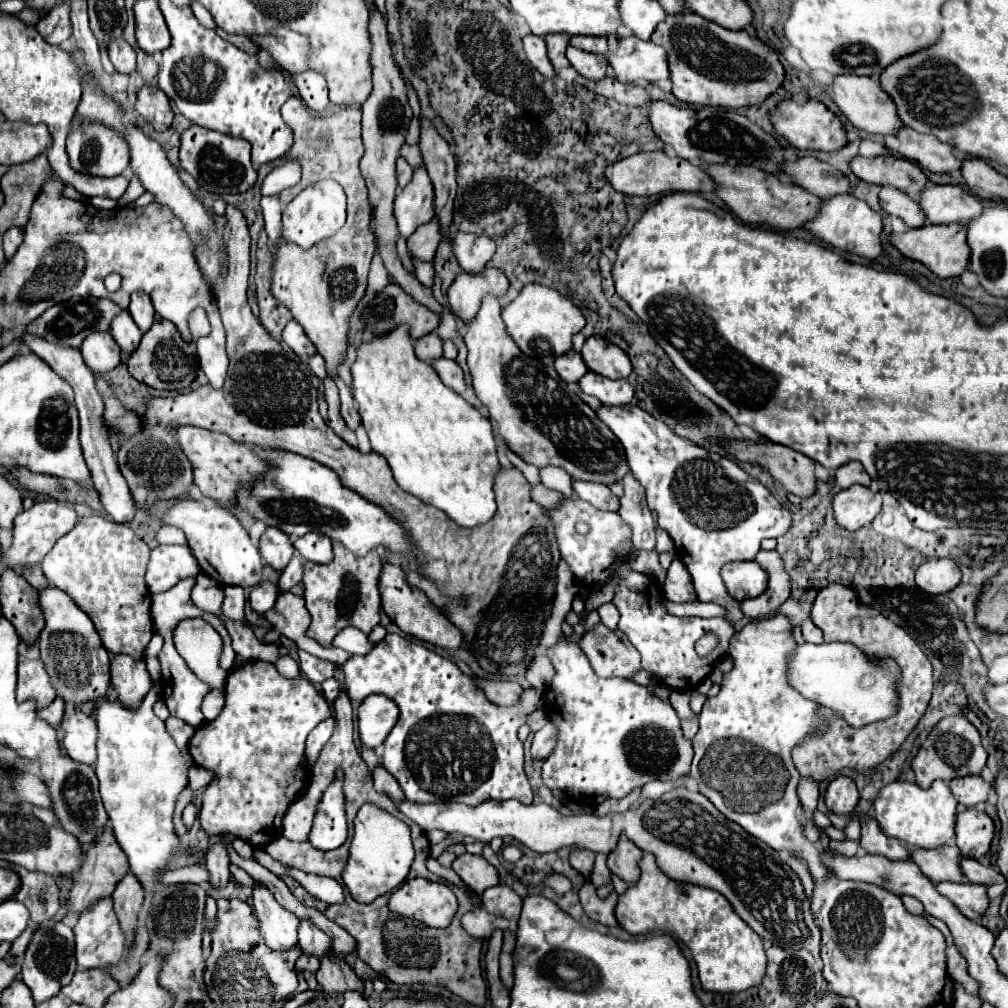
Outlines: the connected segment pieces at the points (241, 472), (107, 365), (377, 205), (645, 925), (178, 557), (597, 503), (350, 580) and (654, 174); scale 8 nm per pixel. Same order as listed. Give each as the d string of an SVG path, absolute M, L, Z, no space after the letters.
M179 426L175 430L175 436L179 448L185 452L187 460L191 462L193 482L199 486L201 494L223 506L235 502L235 490L239 482L245 484L245 480L249 482L255 476L265 474L265 464L261 464L261 460L257 460L257 456L253 456L253 452L249 452L245 444L231 440L227 434L211 432L197 426Z
M93 332L81 344L81 354L91 372L105 374L121 364L121 348L109 332Z
M369 6L369 36L371 36L371 68L373 68L373 90L369 98L363 102L363 144L365 144L365 156L361 158L361 172L367 180L369 188L369 202L373 206L373 220L371 228L375 236L381 242L381 258L385 262L385 268L389 274L395 278L395 282L411 294L419 304L427 306L431 312L435 312L439 318L443 318L443 308L441 304L433 298L431 290L421 286L417 278L413 278L403 266L401 260L397 258L395 252L395 238L397 238L397 224L393 218L393 200L395 200L395 190L397 190L397 176L395 176L395 162L399 158L399 150L405 144L407 130L413 118L413 110L407 100L407 88L405 82L399 74L399 68L395 66L395 60L391 56L391 46L389 46L389 36L385 28L383 14L377 10L377 6Z
M643 854L639 860L641 878L631 884L617 900L615 918L629 934L645 934L653 930L671 932L687 944L697 962L699 980L711 992L741 992L761 984L765 974L765 948L741 916L733 910L727 898L711 888L677 882L661 872L653 854Z
M157 546L151 552L145 582L149 592L165 592L181 578L197 576L201 572L195 556L187 546Z
M573 480L573 490L575 494L593 504L599 510L617 510L617 496L609 490L609 486L605 484L597 484L597 482L583 482L583 480Z
M333 542L335 558L327 566L305 566L303 586L305 586L305 604L311 614L311 626L307 636L317 640L321 646L331 646L331 640L347 626L355 626L369 635L379 624L379 572L381 560L377 556L357 558L343 544Z
M641 152L617 160L605 168L605 180L625 196L653 196L667 192L713 192L715 182L705 176L705 170L683 158L669 158L663 152Z

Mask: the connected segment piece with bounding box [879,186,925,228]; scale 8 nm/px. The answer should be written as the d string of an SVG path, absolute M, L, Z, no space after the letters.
M883 186L879 192L879 202L881 208L891 214L891 216L899 216L909 228L917 228L925 224L925 216L917 204L915 198L911 198L909 194L893 188L893 186Z

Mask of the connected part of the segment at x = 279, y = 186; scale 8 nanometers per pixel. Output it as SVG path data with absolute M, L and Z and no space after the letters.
M287 162L279 168L273 168L261 184L261 196L277 196L281 190L295 186L301 178L301 168L297 162Z

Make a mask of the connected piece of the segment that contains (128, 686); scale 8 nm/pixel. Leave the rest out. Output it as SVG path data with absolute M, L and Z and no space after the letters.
M111 654L111 684L117 698L121 698L125 706L137 708L143 696L151 690L151 676L145 660L133 660L125 654Z

